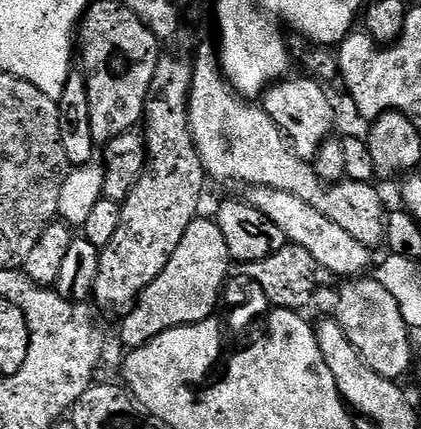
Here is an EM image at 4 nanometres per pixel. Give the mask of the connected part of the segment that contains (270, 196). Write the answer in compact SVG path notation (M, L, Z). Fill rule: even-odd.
M250 186L245 189L245 192L246 203L252 205L256 210L260 210L260 214L264 214L264 218L272 218L272 222L276 222L276 226L280 226L280 230L284 230L289 243L308 250L308 254L312 254L312 258L316 258L319 269L326 271L327 268L332 275L342 276L341 278L358 278L365 273L362 271L370 264L371 249L356 242L356 238L351 238L341 226L336 226L336 222L324 218L324 214L320 214L320 210L312 210L312 206L308 206L308 202L300 202L300 198L296 198L292 194L284 194L282 190Z

